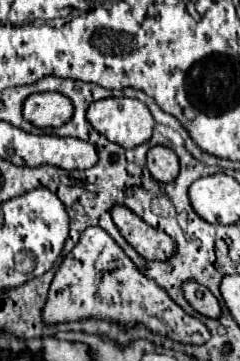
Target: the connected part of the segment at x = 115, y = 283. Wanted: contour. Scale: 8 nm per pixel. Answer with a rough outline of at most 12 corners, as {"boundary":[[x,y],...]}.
{"boundary":[[99,226],[65,256],[47,326],[143,324],[179,344],[209,330]]}

